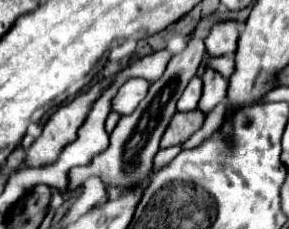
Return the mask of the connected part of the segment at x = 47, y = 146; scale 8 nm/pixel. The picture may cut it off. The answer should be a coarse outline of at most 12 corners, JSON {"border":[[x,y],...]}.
{"border":[[112,83],[88,93],[62,105],[28,149],[30,165],[52,163],[74,141],[92,103]]}

